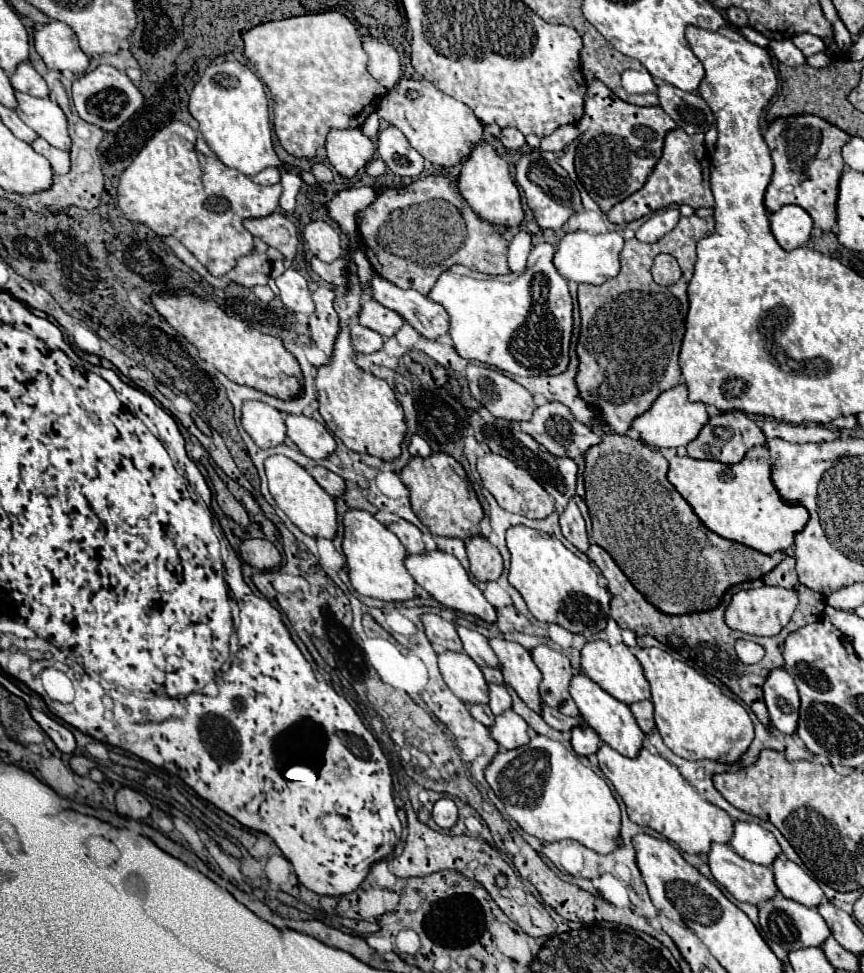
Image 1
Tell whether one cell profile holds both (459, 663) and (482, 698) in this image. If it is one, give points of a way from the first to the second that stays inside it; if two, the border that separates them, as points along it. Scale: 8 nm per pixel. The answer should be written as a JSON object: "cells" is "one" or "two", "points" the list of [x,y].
{"cells":"one","points":[[478,694]]}

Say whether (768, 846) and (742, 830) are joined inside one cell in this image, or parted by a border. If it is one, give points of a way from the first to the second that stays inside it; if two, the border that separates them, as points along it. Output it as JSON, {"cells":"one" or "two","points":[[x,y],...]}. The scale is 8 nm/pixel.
{"cells":"one","points":[[755,835]]}

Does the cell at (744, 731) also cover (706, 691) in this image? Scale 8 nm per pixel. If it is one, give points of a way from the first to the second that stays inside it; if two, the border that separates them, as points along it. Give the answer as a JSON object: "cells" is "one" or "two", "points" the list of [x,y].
{"cells":"one","points":[[731,730]]}

